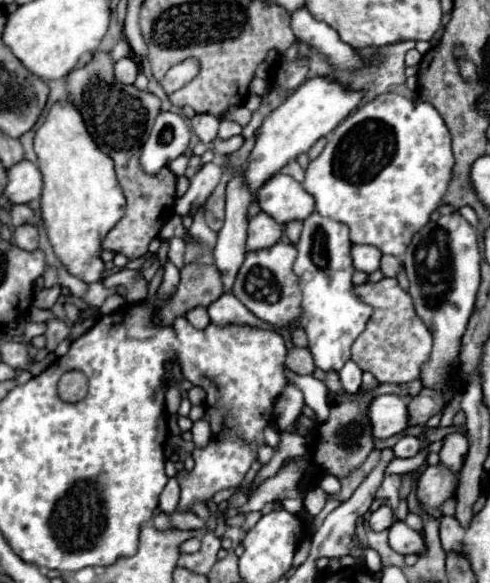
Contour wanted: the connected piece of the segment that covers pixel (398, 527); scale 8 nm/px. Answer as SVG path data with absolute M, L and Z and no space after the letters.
M396 521L390 527L390 547L402 555L410 555L410 553L422 555L426 551L424 537L418 531L410 529L404 521Z

